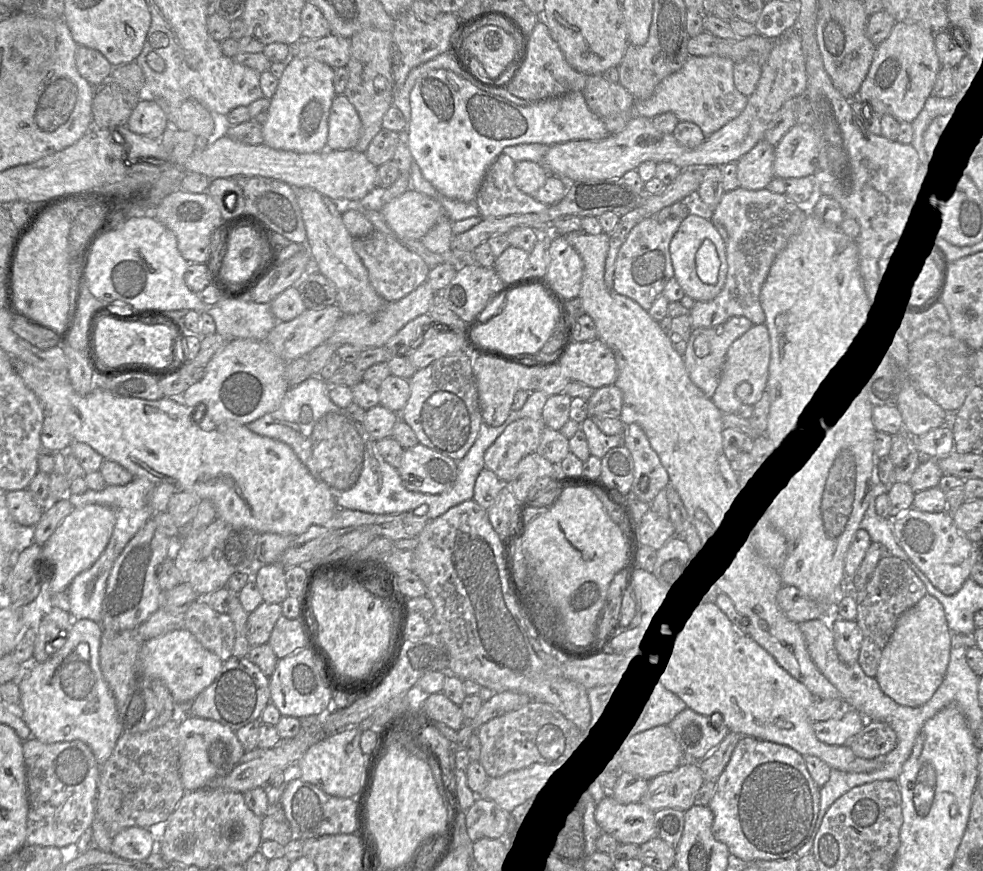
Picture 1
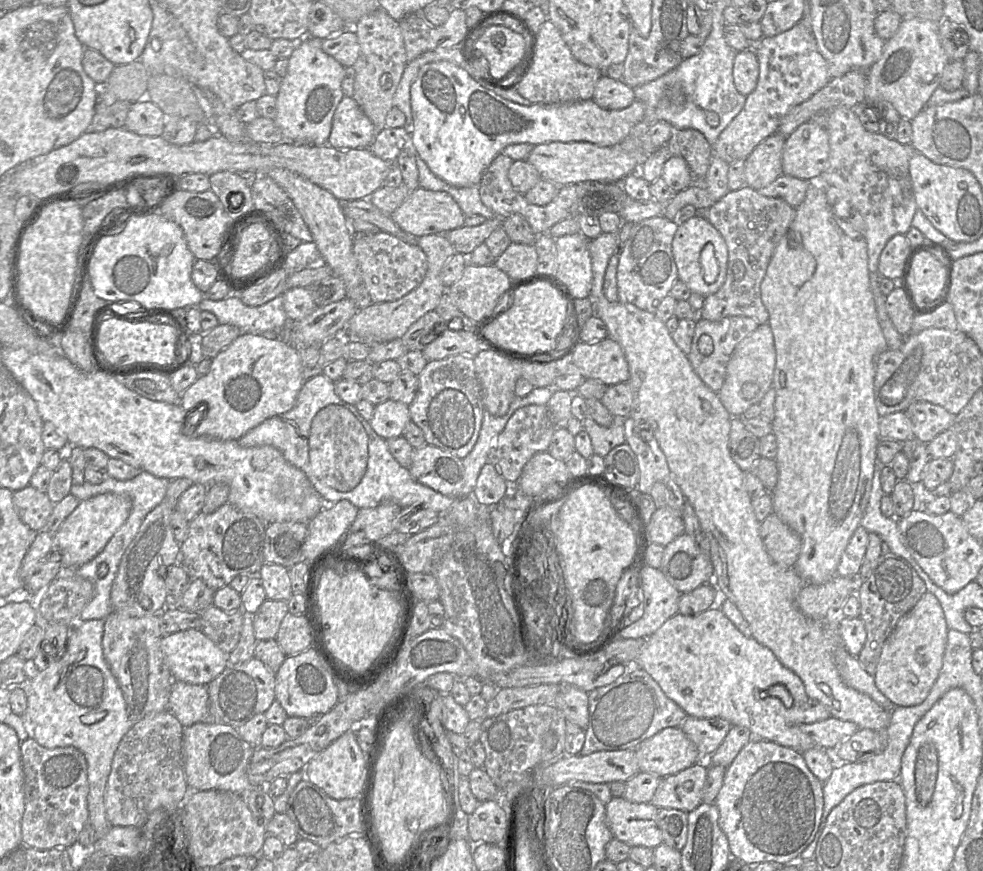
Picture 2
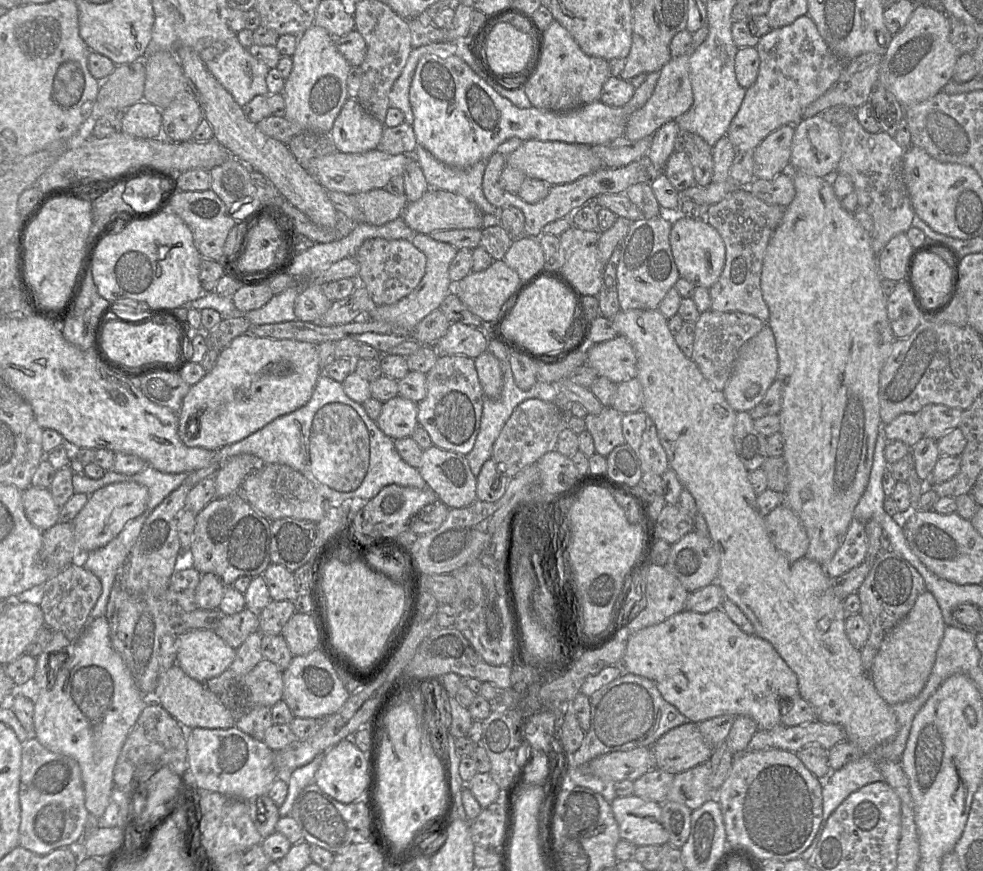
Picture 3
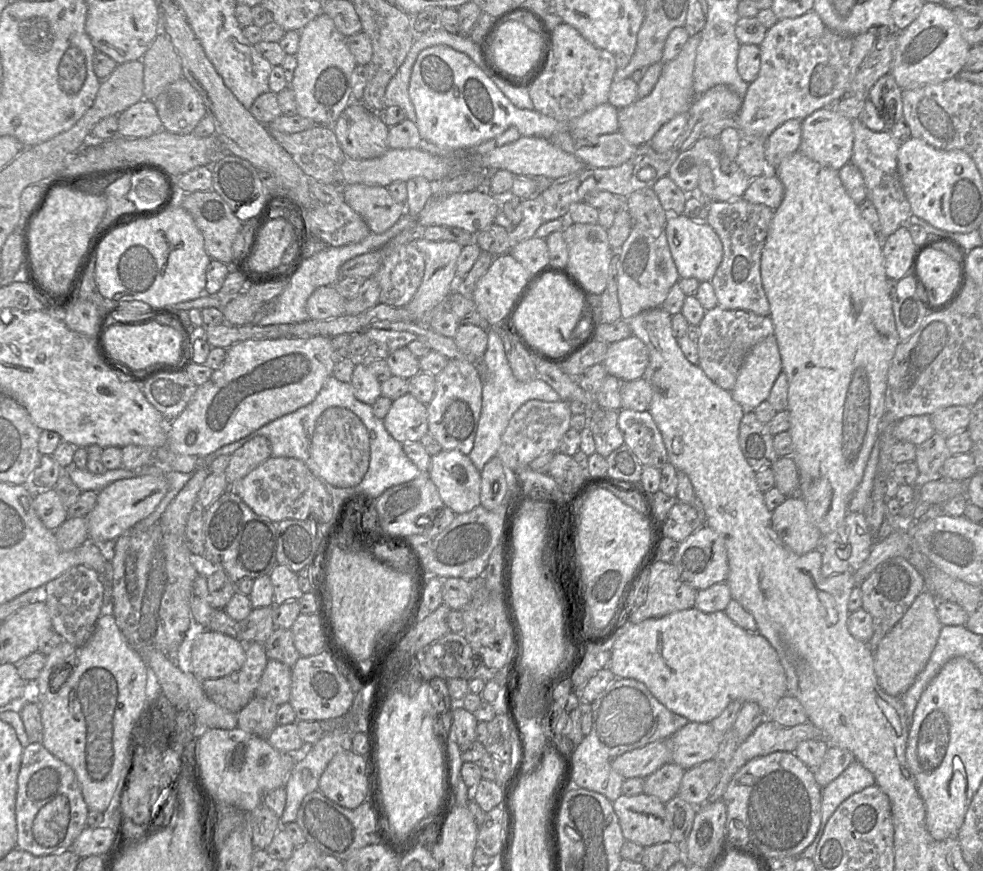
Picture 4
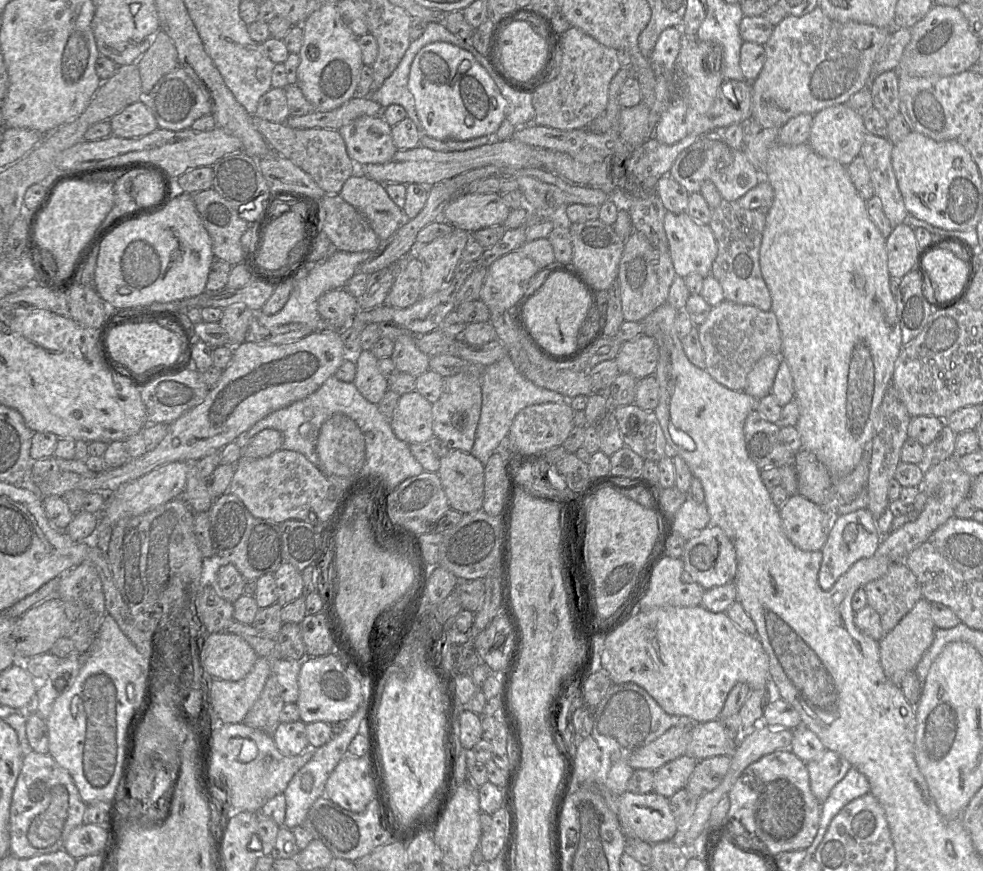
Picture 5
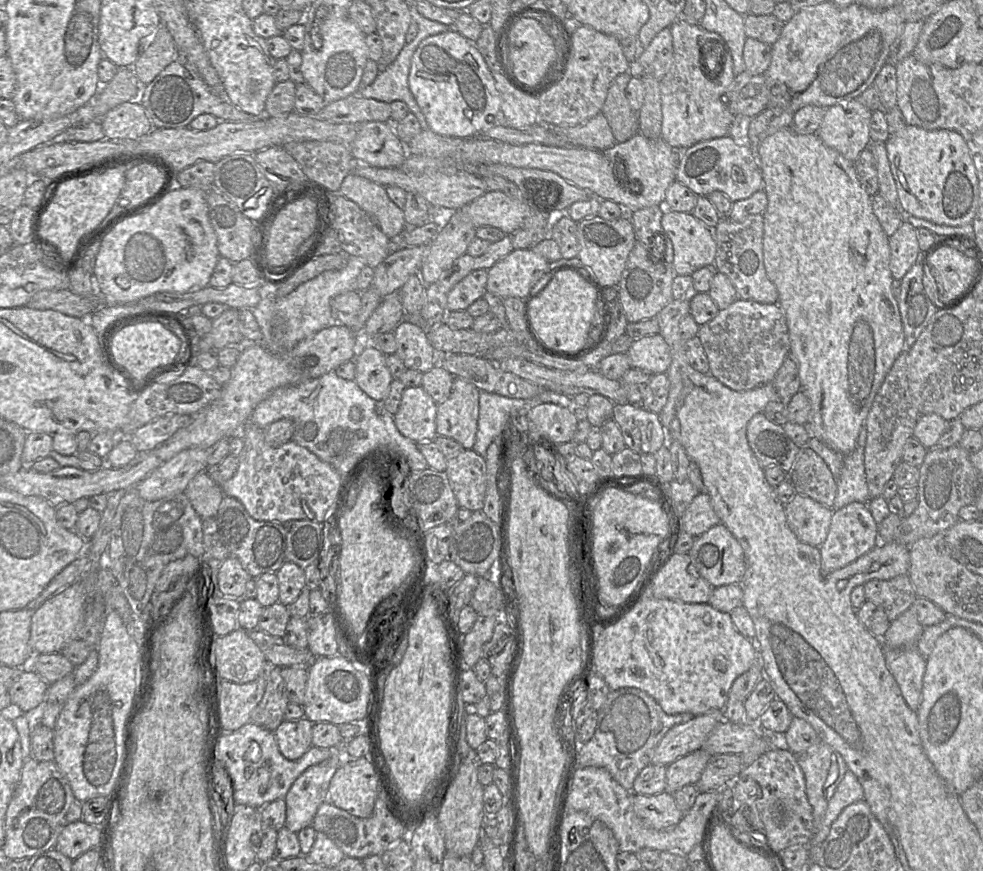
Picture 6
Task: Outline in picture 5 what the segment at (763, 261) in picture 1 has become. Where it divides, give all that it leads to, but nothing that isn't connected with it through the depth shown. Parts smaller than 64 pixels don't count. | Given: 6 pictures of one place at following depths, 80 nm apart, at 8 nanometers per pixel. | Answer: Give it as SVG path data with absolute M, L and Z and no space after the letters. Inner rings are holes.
M722 202L712 210L709 226L717 242L718 254L711 273L722 287L724 298L737 304L771 310L772 300L763 279L760 264L760 246L766 223L766 210L741 208L737 202Z

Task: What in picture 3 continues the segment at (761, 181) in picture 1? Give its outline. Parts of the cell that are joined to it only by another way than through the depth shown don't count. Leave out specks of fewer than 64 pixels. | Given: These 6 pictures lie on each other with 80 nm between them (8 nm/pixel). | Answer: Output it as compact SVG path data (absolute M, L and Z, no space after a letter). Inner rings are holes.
M795 125L782 126L754 149L753 173L756 179L771 180L783 172L790 172L794 131Z

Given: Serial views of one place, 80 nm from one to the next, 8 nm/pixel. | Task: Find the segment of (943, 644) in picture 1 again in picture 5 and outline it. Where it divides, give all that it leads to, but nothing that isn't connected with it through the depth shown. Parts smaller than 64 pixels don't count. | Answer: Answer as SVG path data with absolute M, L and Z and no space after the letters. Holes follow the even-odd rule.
M921 598L914 607L900 620L900 622L879 641L880 662L886 677L896 685L909 671L914 671L924 653L930 648L934 640L936 626L931 618L931 603Z

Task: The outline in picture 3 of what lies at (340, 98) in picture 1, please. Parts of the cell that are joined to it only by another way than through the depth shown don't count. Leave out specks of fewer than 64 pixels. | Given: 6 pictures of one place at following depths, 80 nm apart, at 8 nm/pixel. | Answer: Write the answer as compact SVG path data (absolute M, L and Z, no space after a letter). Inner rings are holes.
M348 98L330 131L336 151L363 153L375 150L385 126L366 111L355 98Z

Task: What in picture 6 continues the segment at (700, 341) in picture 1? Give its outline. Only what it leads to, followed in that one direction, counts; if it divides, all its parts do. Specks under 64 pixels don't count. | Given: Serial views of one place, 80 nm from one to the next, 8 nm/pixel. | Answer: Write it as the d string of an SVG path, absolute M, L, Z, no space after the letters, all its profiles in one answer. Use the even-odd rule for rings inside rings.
M737 299L727 308L719 310L712 320L701 325L697 336L707 356L710 374L736 391L750 390L771 383L783 360L790 354L788 327L784 313L778 304L762 304Z

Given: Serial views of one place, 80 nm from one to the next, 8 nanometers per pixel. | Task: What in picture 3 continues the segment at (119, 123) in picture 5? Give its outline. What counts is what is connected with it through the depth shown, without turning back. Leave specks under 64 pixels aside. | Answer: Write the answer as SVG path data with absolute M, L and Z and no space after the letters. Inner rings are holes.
M145 100L139 101L124 111L121 131L141 139L161 137L162 111Z

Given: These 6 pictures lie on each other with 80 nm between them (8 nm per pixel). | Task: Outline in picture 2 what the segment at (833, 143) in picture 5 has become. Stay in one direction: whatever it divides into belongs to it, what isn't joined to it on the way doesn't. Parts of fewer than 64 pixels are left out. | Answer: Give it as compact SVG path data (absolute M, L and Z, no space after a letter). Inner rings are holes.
M807 121L785 139L782 151L784 175L817 182L826 169L829 157L829 136L825 127Z

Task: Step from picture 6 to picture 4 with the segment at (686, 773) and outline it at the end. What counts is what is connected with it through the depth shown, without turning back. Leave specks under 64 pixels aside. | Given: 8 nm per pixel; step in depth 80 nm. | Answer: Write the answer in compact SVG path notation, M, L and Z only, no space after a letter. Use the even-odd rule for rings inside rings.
M667 763L645 778L643 793L667 803L677 795L684 773L681 766Z

